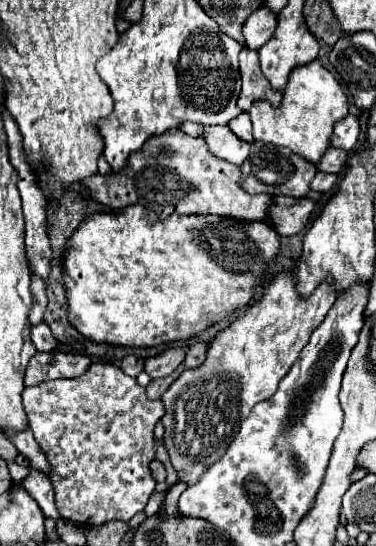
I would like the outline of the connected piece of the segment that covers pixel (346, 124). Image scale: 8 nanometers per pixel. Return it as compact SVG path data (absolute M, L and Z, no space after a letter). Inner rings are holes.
M348 114L338 124L334 124L334 130L332 130L332 146L350 152L354 148L356 140L358 140L358 134L360 134L360 124L358 124L356 116Z

